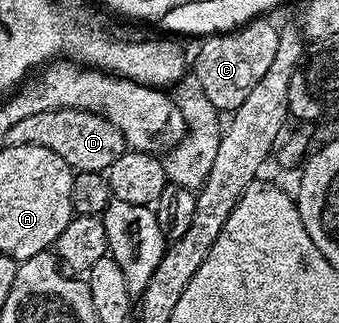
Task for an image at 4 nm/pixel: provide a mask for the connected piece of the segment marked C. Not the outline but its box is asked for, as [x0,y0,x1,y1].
[194,18,280,114]

